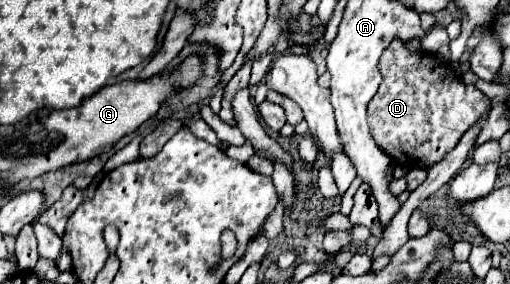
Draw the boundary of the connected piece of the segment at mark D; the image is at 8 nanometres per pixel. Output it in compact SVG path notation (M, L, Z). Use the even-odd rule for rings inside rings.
M393 40L393 44L383 52L379 58L379 72L383 76L377 94L369 102L367 120L371 128L371 136L377 146L391 156L397 166L405 170L413 168L429 168L431 164L439 162L447 152L451 152L461 136L491 110L491 100L479 92L475 86L465 84L453 70L449 70L435 54L417 52L411 54L401 40Z

